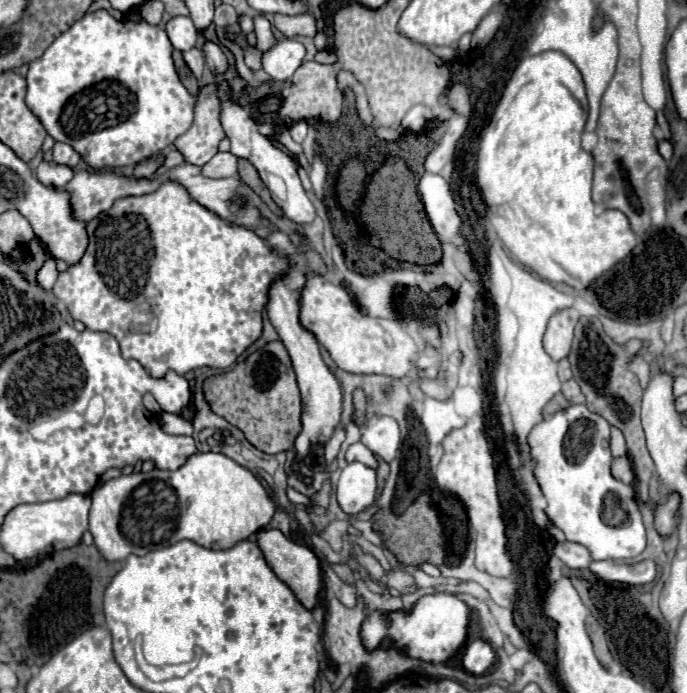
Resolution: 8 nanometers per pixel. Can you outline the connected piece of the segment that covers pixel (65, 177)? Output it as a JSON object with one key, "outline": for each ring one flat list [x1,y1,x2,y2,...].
{"outline":[[42,160,36,174,38,174,38,180,42,184,52,186,52,188,62,188,74,176,74,170,66,164,56,164,56,162]]}

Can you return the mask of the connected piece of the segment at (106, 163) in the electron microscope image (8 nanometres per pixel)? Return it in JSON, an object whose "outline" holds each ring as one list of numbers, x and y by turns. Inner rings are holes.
{"outline":[[96,10,96,12,88,12,84,18,80,18,78,22,74,22,64,34,60,34,46,50,40,58,36,58,34,62,28,64,28,74,26,74,26,84,28,84,28,92,26,92,26,104,28,108,40,118,40,122,44,122,46,132,58,140,58,142,66,142,70,144,84,160,86,164,90,164,92,168,100,170,100,168,122,168,122,166,134,166,140,160,146,160,148,156,156,156,156,152,162,152,166,146,170,146,178,136,182,136,194,120,194,104,196,98,184,88,184,84,180,82,174,62,172,62,172,50,174,46,168,40,168,34,164,28,160,26,152,26,146,22,130,22,130,20,114,20,106,10]]}

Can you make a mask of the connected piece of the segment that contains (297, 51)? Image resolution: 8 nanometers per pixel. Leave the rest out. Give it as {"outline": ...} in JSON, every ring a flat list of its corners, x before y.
{"outline":[[282,38,262,54,262,68,272,80,284,82,292,78,296,68,304,62,304,54,306,50,298,40]]}

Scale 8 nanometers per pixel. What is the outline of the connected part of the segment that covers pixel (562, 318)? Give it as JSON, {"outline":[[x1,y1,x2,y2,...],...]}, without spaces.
{"outline":[[572,308,572,310,558,312,548,322,548,330,544,334,544,348,552,360,562,360,568,356,574,338,574,326,578,324,578,320,580,314]]}

